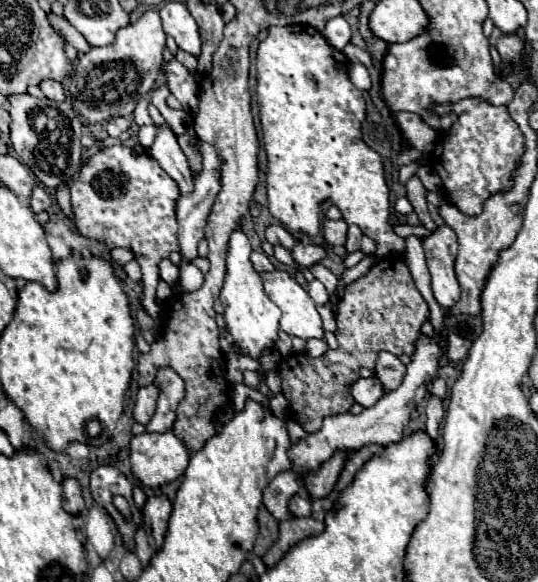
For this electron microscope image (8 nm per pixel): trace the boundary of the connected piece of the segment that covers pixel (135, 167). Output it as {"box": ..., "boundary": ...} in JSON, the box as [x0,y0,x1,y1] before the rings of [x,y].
{"box":[69,143,179,323],"boundary":[[[117,143],[91,155],[69,187],[75,225],[81,235],[101,239],[109,249],[129,247],[139,253],[137,261],[143,273],[141,305],[157,323],[161,323],[161,307],[155,303],[155,287],[159,283],[157,263],[179,249],[175,219],[175,201],[179,197],[177,185],[151,155],[137,153],[137,149]]]}

